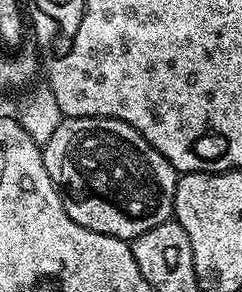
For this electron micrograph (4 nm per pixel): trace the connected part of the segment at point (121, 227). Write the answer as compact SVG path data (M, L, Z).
M63 118L41 149L45 172L49 172L49 180L53 180L65 212L77 224L98 234L130 240L149 232L149 228L157 228L157 224L172 221L177 172L129 124L116 118Z

